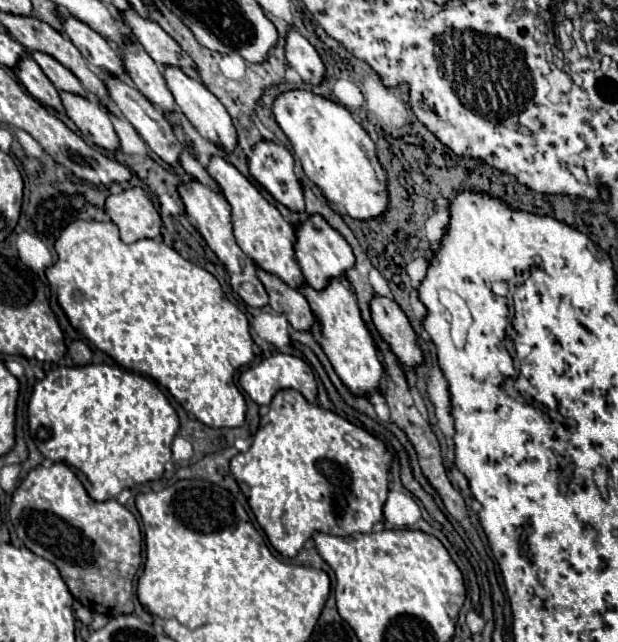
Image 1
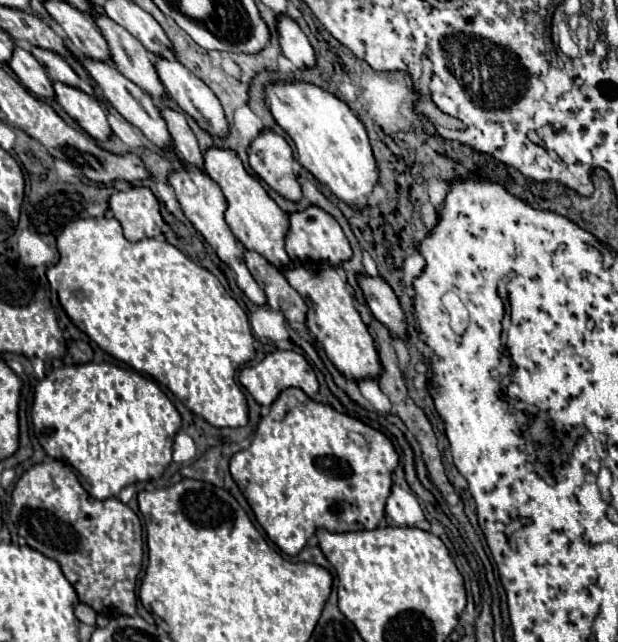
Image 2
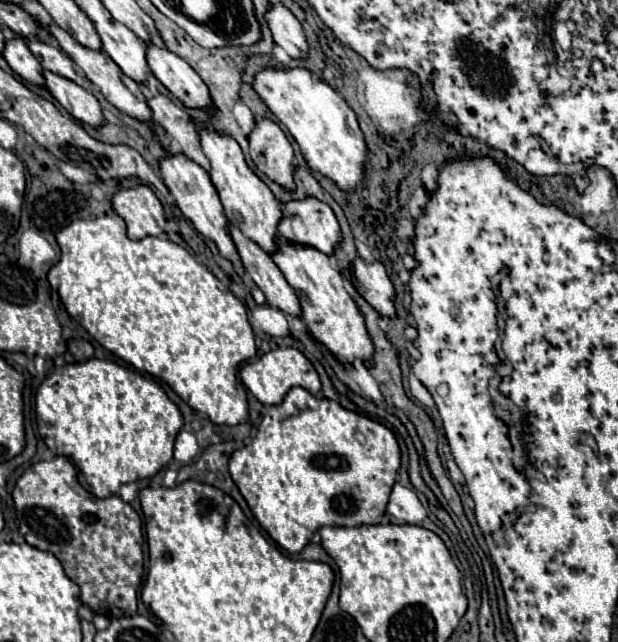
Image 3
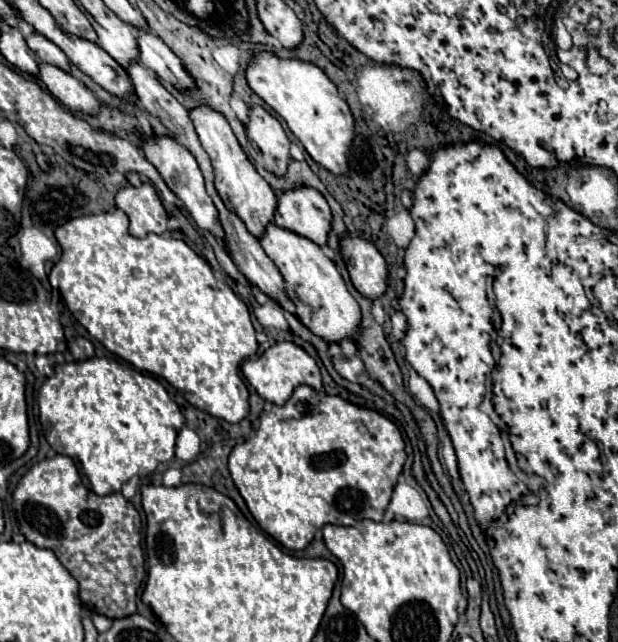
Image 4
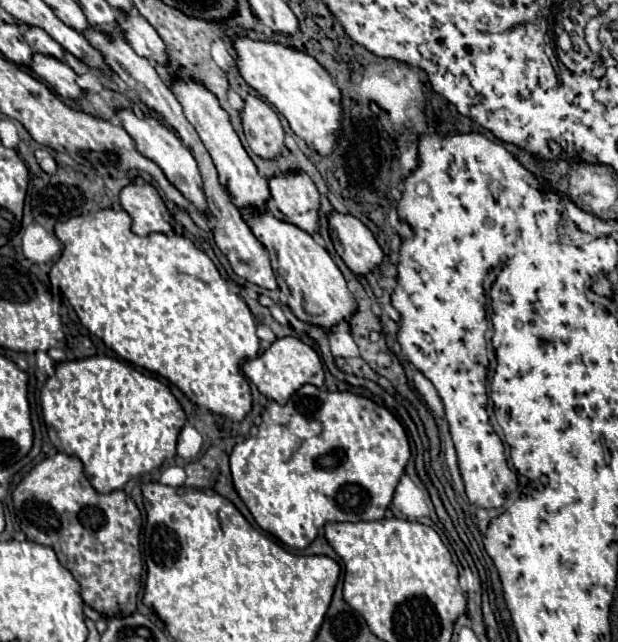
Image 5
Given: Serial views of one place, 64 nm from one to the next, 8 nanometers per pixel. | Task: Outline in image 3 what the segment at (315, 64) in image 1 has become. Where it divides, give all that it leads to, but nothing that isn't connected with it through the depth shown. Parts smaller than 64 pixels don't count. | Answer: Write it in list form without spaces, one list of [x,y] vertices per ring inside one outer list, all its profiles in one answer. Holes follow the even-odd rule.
[[[280,2],[268,4],[266,22],[272,30],[272,38],[280,44],[292,58],[302,58],[308,52],[308,42],[298,18]]]

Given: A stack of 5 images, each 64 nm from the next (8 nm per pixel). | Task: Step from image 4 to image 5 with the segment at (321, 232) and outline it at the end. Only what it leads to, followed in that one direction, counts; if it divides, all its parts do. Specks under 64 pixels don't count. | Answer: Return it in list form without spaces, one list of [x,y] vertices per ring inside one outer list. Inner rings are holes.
[[[292,168],[286,174],[268,178],[268,186],[270,198],[266,206],[270,214],[274,214],[278,220],[296,224],[308,234],[318,230],[320,196],[308,174]]]

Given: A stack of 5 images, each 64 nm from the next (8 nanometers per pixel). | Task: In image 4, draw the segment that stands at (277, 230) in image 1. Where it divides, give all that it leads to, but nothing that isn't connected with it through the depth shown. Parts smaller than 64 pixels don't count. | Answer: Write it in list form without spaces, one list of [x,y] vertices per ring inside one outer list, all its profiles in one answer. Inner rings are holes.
[[[200,104],[196,108],[190,108],[188,116],[194,122],[196,134],[198,134],[204,150],[208,152],[208,156],[212,160],[214,174],[216,174],[214,184],[216,184],[216,190],[222,196],[226,208],[236,212],[242,218],[242,222],[246,224],[248,232],[254,234],[256,238],[260,238],[264,228],[266,228],[266,224],[272,222],[272,212],[276,210],[276,194],[274,194],[274,190],[258,174],[254,164],[244,154],[244,150],[238,144],[238,140],[236,140],[236,136],[232,132],[228,120],[224,118],[224,114],[220,114],[210,104]]]

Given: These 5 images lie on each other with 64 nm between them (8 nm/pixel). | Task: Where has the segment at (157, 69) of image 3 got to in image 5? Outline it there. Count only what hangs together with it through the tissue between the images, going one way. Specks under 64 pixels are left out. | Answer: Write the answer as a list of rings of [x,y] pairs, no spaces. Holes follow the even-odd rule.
[[[134,8],[130,12],[118,10],[118,24],[124,30],[124,36],[136,54],[144,58],[154,58],[158,64],[168,64],[164,42],[160,40],[160,36],[156,36],[152,24],[138,10]]]

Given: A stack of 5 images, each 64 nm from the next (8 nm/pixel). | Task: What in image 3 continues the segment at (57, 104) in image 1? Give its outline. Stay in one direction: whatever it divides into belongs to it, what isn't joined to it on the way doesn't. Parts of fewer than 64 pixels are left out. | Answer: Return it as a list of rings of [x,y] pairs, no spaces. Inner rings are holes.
[[[16,36],[12,40],[6,40],[2,56],[8,62],[8,66],[16,74],[20,74],[24,80],[28,80],[32,84],[40,84],[40,86],[44,84],[40,62],[36,60],[36,56],[32,56],[30,48],[26,46],[26,42],[20,36]]]

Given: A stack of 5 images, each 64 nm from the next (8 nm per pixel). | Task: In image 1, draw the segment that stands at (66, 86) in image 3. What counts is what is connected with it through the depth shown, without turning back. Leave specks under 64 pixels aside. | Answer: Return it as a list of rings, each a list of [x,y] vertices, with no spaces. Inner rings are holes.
[[[60,90],[58,94],[62,98],[66,114],[80,128],[82,136],[88,142],[92,142],[92,144],[96,144],[100,148],[106,148],[106,150],[118,148],[120,142],[118,142],[118,136],[116,136],[116,132],[112,128],[108,110],[102,110],[100,104],[90,102],[88,98],[72,94],[72,92]]]

